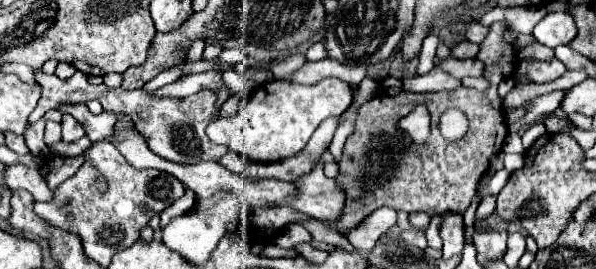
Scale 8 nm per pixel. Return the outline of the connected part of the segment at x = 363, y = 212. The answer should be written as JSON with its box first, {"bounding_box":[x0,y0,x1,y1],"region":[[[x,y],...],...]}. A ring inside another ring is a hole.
{"bounding_box":[327,22,519,236],"region":[[[495,22],[489,26],[489,34],[479,44],[477,60],[483,62],[483,76],[489,82],[485,92],[475,88],[455,88],[435,94],[413,94],[403,90],[397,96],[381,92],[361,106],[355,132],[347,138],[341,160],[337,162],[339,174],[335,182],[345,192],[345,208],[341,210],[341,216],[327,222],[327,226],[335,228],[341,236],[347,236],[349,230],[357,228],[361,220],[381,206],[393,206],[407,214],[423,210],[429,216],[445,212],[463,214],[469,208],[483,172],[489,170],[489,158],[501,152],[507,138],[507,118],[497,86],[501,80],[511,78],[519,64],[517,48],[503,38],[507,30],[505,22]],[[417,104],[425,104],[431,114],[431,136],[425,144],[413,144],[405,132],[397,132],[397,122]],[[451,108],[465,112],[469,120],[467,134],[457,142],[447,142],[439,132],[441,114]]]}

